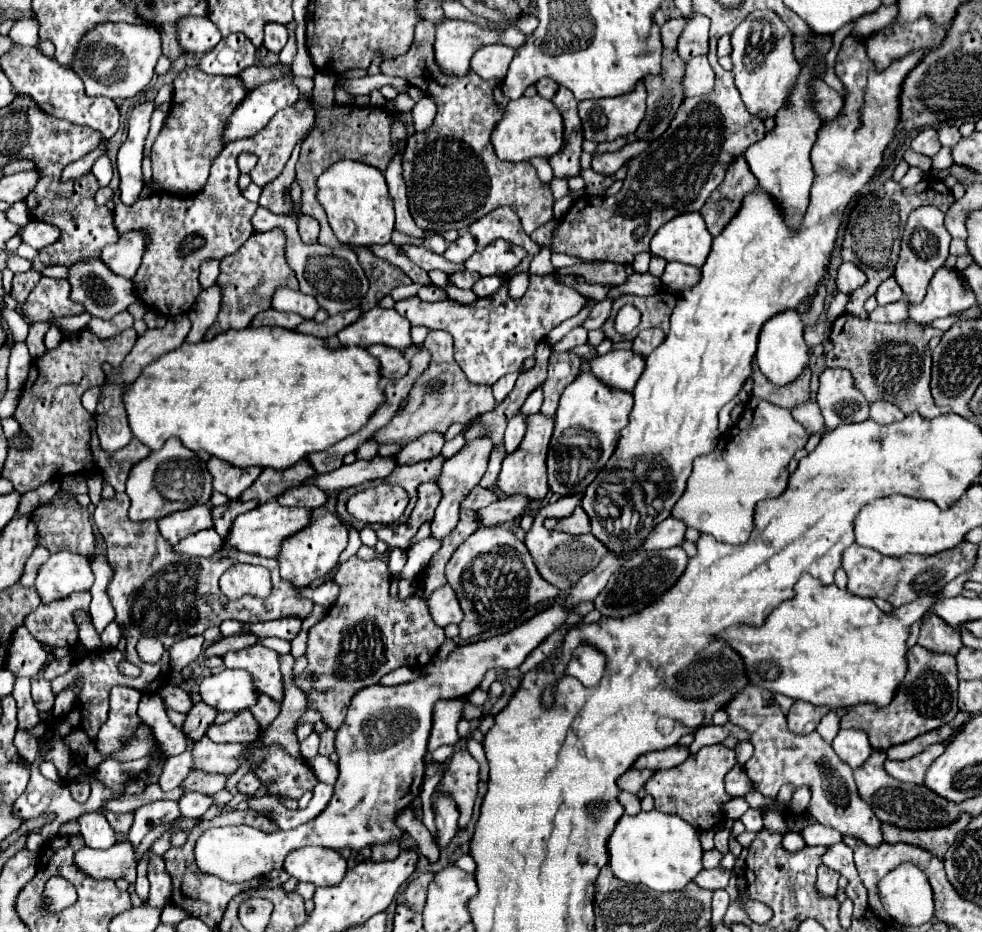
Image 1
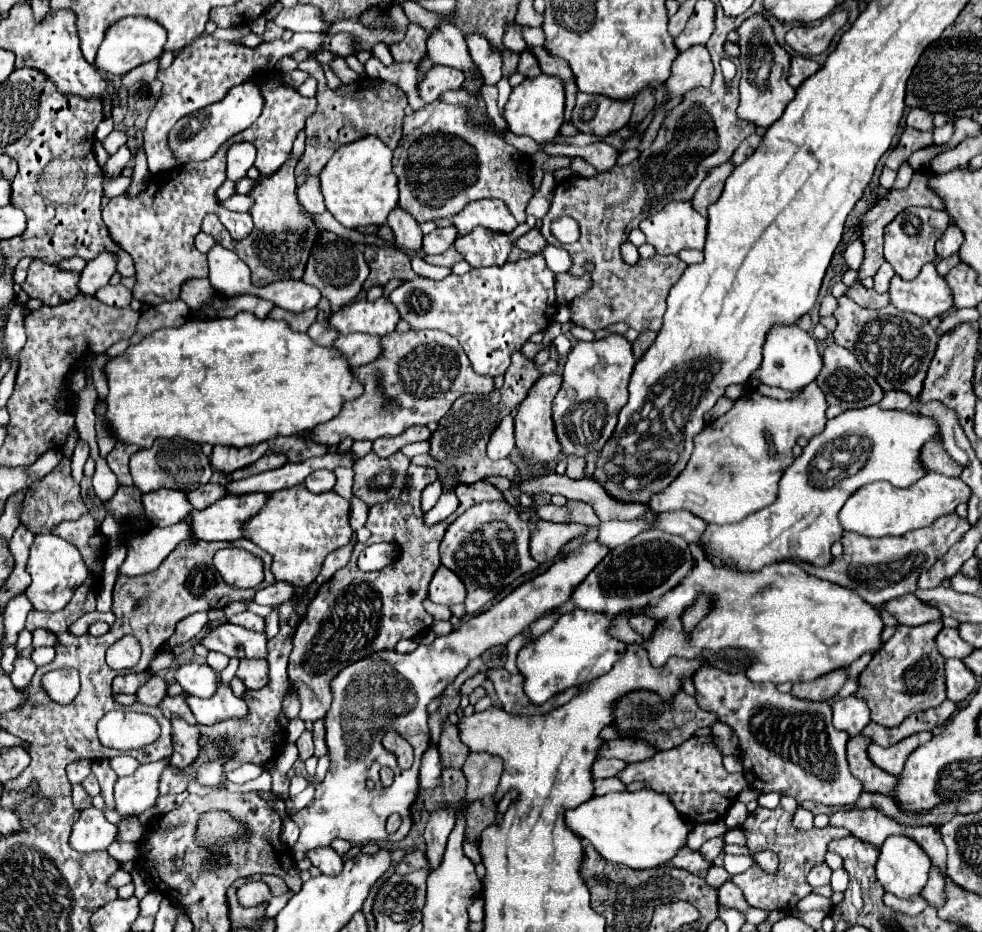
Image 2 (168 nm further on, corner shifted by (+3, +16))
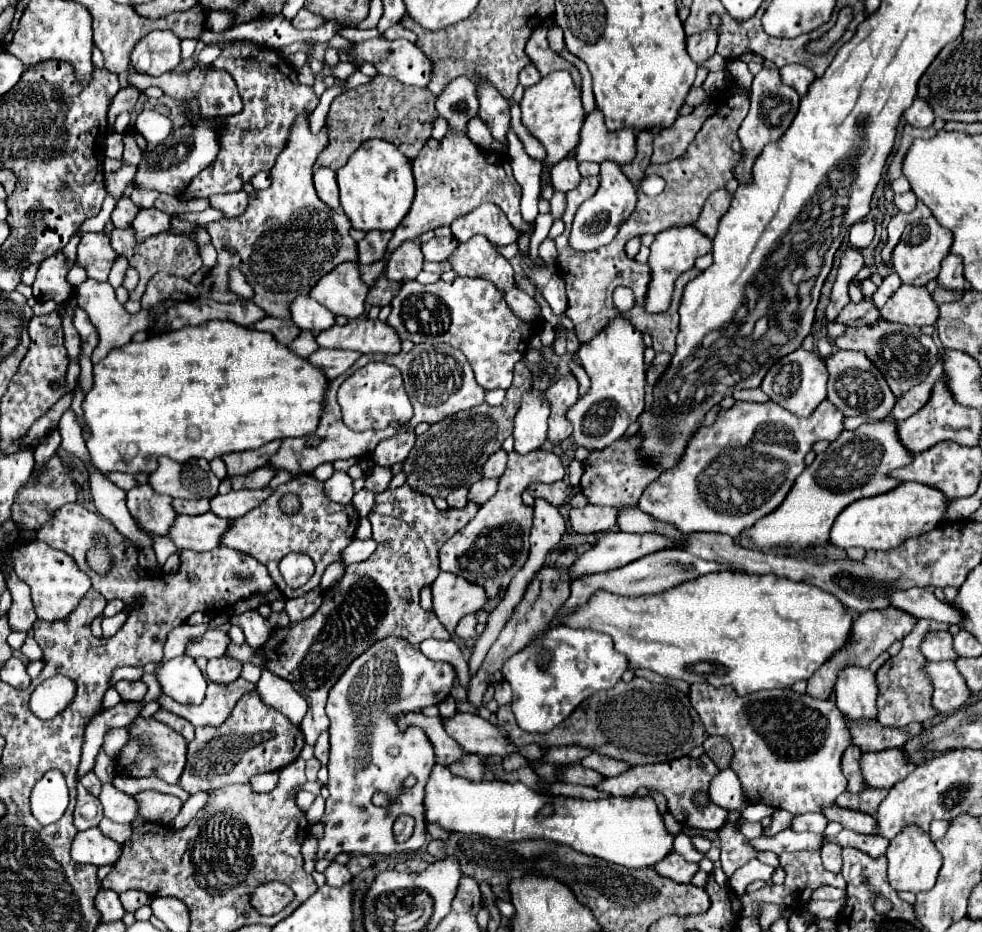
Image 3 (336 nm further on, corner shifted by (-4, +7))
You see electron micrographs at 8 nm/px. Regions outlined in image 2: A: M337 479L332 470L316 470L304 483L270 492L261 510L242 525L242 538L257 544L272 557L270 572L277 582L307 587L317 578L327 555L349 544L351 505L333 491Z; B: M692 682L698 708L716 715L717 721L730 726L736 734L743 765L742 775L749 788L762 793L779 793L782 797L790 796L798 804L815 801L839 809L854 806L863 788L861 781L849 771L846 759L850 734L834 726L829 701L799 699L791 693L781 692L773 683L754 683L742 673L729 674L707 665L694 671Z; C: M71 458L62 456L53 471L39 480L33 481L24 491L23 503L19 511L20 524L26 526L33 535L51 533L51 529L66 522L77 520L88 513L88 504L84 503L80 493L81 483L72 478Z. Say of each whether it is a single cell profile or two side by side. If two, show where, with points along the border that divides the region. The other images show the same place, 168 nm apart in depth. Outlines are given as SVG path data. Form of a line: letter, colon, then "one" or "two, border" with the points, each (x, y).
A: two, border (304, 483), (311, 492), (332, 491)
B: one
C: one

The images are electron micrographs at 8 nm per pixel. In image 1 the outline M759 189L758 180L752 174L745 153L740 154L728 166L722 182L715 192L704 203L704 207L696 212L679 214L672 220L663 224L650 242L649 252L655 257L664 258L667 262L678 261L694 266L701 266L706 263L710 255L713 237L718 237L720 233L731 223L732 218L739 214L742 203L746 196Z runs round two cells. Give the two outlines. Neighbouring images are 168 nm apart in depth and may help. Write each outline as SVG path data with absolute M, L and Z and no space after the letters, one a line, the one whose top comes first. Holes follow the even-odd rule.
M745 153L740 154L728 166L722 182L699 210L712 237L720 233L739 214L746 196L759 189L758 180L752 174Z
M688 212L675 216L657 230L649 252L667 262L685 262L701 268L710 255L712 243L702 214Z

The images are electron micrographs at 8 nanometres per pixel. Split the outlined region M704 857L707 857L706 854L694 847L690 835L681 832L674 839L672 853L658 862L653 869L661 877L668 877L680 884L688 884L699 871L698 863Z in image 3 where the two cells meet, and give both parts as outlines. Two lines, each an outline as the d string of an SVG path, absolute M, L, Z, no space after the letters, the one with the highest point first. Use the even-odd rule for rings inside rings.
M686 832L679 833L674 839L673 851L679 853L686 861L699 863L707 857L702 851L698 851L691 841L690 835Z
M672 851L664 857L663 861L658 862L653 869L661 877L668 877L668 879L680 884L688 884L691 883L692 878L699 871L699 865L686 861L679 853Z

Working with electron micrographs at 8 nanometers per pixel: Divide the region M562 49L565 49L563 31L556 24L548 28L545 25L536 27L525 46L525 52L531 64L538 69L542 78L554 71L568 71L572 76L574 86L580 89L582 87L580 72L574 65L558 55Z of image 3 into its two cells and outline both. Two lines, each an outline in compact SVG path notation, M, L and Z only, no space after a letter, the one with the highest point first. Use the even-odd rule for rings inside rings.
M556 24L548 27L547 40L550 48L555 52L560 52L562 49L565 49L563 31Z
M545 25L538 26L526 42L525 52L528 54L531 64L534 64L536 69L538 69L542 78L554 71L568 71L572 76L574 86L580 89L582 87L580 72L574 65L560 57L558 52L550 48L547 32L548 28Z

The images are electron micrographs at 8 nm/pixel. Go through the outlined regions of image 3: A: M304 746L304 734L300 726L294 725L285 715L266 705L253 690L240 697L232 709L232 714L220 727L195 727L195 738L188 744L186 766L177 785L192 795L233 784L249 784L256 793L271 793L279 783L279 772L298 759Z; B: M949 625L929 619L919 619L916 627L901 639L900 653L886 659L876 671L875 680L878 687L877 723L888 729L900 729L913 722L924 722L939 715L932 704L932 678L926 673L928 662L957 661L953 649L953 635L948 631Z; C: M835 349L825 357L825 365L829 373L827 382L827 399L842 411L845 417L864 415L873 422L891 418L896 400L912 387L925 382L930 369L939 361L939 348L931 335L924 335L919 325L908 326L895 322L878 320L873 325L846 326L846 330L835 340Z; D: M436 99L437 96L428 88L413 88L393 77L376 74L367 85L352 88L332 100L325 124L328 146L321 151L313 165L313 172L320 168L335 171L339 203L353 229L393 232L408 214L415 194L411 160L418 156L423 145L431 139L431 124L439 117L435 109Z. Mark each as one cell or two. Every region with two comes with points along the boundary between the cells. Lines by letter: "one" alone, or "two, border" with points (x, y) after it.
A: two, border (278, 772), (257, 773), (248, 781), (249, 783)
B: two, border (947, 631), (928, 632), (920, 641), (920, 651), (928, 661)
C: two, border (836, 348), (860, 350), (879, 371), (891, 392), (897, 397)
D: two, border (410, 160), (392, 143), (381, 138), (372, 137), (367, 138), (335, 171)

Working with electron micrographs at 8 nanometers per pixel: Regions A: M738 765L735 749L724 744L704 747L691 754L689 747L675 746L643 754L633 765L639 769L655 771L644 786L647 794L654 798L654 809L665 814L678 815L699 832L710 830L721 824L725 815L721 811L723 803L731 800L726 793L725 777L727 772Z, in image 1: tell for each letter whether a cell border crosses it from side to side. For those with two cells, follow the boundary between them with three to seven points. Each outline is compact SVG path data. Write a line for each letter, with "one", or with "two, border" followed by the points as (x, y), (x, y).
A: two, border (691, 754), (674, 767), (655, 771)

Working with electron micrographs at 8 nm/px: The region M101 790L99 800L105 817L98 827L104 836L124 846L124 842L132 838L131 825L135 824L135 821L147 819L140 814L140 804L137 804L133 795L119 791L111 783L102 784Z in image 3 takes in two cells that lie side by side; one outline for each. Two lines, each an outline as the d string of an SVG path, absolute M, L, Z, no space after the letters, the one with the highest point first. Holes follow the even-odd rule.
M111 783L102 784L101 790L99 800L107 819L130 826L135 821L147 820L140 814L140 804L137 804L133 795L119 791Z
M103 817L98 827L101 833L104 833L104 836L110 837L122 846L124 846L124 842L128 842L129 838L132 838L133 830L130 825L115 823L115 821L107 819L107 817Z

